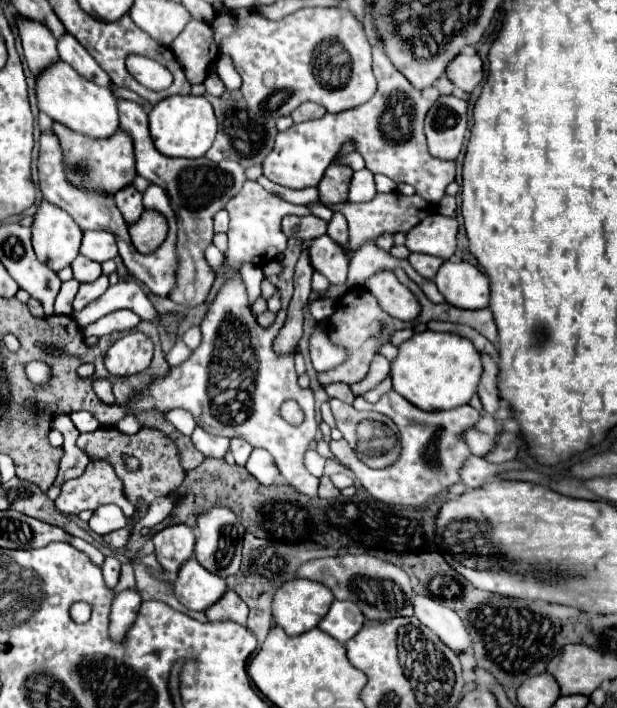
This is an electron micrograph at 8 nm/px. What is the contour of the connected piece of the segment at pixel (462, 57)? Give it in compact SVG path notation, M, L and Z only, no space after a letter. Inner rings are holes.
M458 54L446 68L446 76L452 80L454 86L462 88L464 92L472 92L484 76L484 64L478 54ZM480 78L480 80L478 80Z

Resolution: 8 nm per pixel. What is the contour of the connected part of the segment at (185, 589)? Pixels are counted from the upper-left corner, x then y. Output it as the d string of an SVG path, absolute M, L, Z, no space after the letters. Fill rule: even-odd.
M190 558L174 582L176 598L190 610L206 610L226 592L226 582L204 570L196 558Z

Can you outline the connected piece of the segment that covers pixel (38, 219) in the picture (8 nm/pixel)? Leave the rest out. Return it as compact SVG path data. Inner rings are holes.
M42 200L32 222L32 246L42 264L62 270L78 256L82 230L74 218L58 206Z

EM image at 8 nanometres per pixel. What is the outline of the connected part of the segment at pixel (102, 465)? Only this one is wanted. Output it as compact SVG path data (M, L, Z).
M90 462L82 476L62 484L62 492L54 504L62 514L78 514L82 510L94 512L104 504L116 504L126 518L134 514L134 506L126 500L120 478L110 462Z

